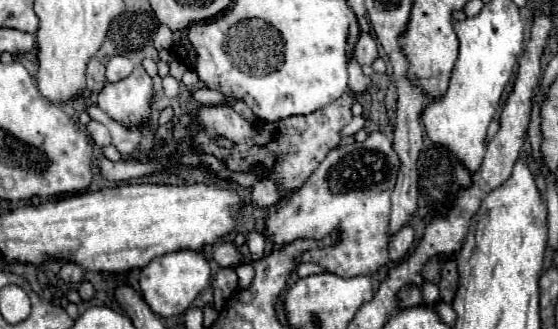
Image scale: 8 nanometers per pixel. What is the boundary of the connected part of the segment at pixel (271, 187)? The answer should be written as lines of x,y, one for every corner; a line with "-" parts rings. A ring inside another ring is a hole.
261,179
253,185
253,201
259,207
271,207
279,201
279,183
273,179

